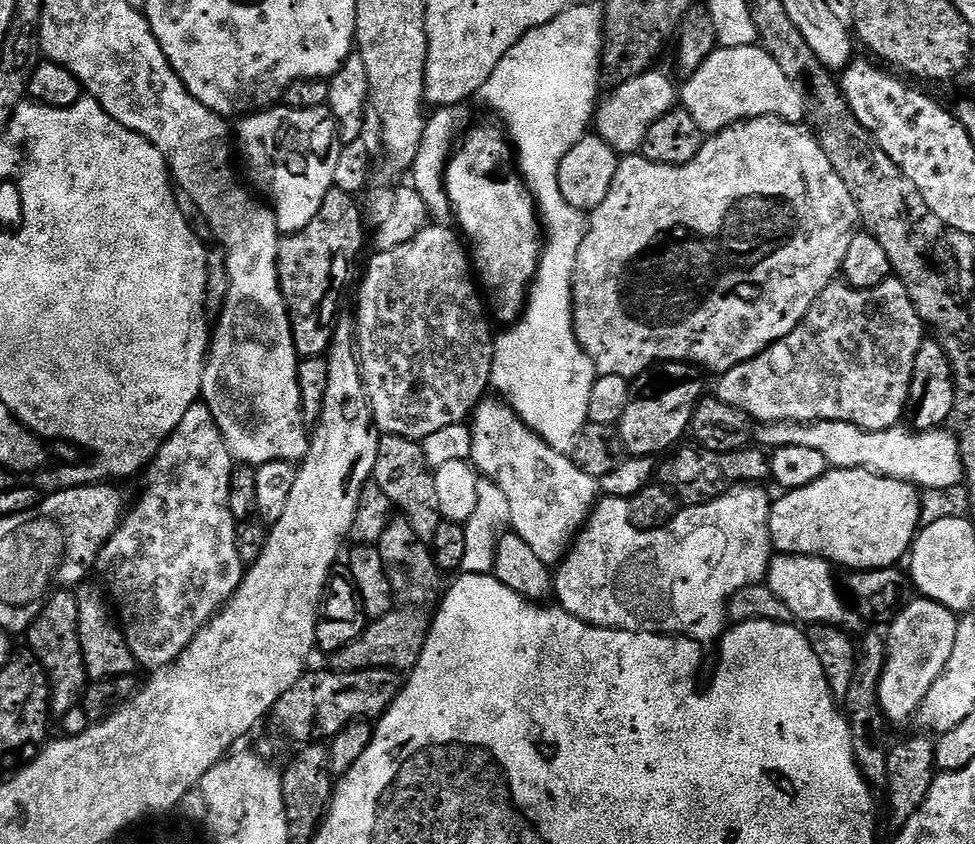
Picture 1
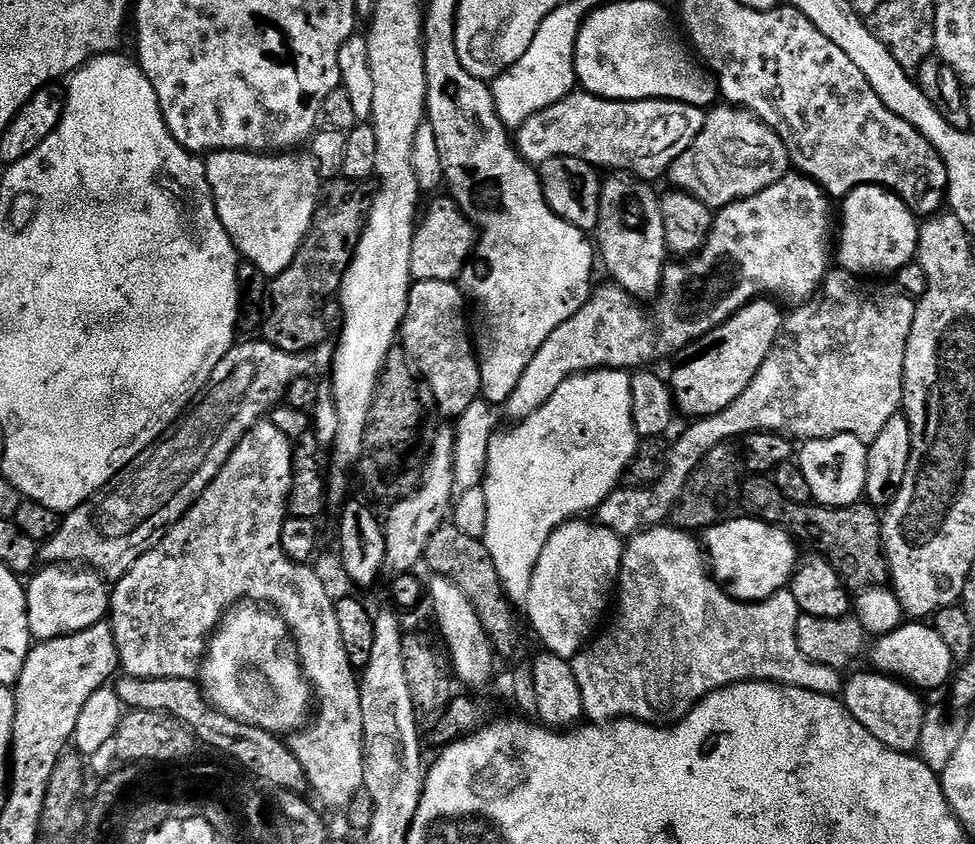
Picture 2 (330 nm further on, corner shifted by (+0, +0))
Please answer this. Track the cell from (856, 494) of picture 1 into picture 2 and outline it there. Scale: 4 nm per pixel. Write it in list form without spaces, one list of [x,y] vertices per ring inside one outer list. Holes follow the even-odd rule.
[[[743,515],[707,529],[702,536],[702,547],[713,580],[735,600],[755,602],[785,591],[791,585],[798,563],[798,544],[785,529],[767,519]]]

